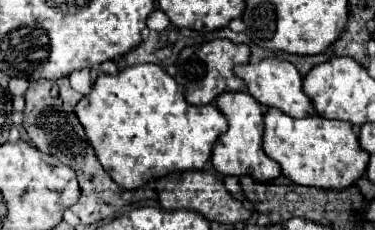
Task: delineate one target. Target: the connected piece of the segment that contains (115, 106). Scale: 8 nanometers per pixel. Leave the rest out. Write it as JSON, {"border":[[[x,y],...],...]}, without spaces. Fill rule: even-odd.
{"border":[[[156,64],[130,66],[116,76],[100,74],[92,86],[92,92],[76,104],[74,112],[84,126],[86,140],[94,148],[98,162],[122,188],[140,188],[148,180],[162,178],[172,172],[208,168],[212,146],[218,136],[228,128],[228,122],[224,114],[216,108],[216,104],[190,106],[184,100],[184,92],[174,82],[174,78]]]}

